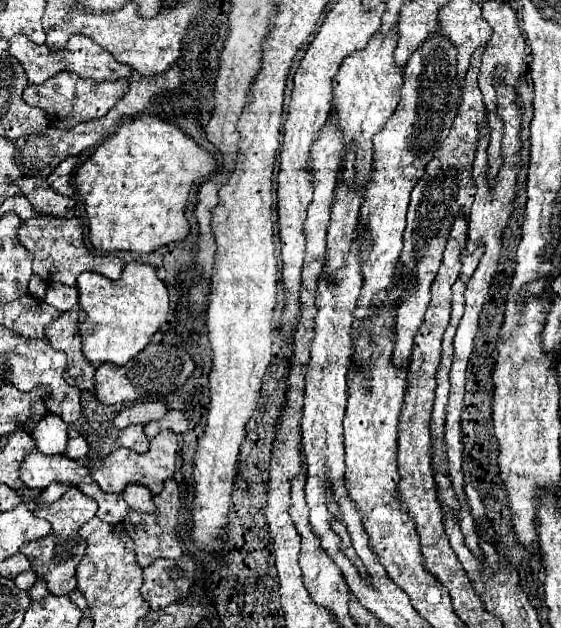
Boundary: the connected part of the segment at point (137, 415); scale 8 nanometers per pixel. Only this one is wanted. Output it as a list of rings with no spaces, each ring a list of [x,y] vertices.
[[[135,403],[135,405],[131,405],[131,407],[125,407],[115,419],[113,419],[113,427],[115,429],[125,429],[125,427],[129,427],[129,425],[135,425],[135,423],[139,423],[139,425],[145,425],[145,423],[149,423],[149,421],[157,421],[157,419],[161,419],[163,415],[167,413],[167,407],[165,407],[165,403]]]

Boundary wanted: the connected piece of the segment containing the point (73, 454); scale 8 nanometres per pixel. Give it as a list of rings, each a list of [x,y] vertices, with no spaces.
[[[69,429],[67,435],[69,435],[69,441],[67,441],[67,447],[61,455],[69,457],[69,459],[75,459],[75,461],[83,459],[89,453],[89,445],[87,445],[85,437],[81,433],[77,433],[75,429]]]

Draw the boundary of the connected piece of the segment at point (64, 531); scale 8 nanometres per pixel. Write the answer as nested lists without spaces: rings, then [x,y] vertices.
[[[69,487],[61,495],[61,499],[57,499],[55,503],[49,503],[49,505],[41,505],[33,513],[41,519],[47,519],[53,525],[53,529],[47,537],[21,547],[21,553],[31,559],[31,569],[35,571],[35,575],[39,579],[43,579],[47,583],[47,589],[53,595],[69,595],[75,589],[75,567],[85,553],[85,541],[79,537],[79,529],[81,529],[81,525],[85,525],[85,521],[95,517],[97,503],[95,503],[95,499],[83,495],[77,487]]]

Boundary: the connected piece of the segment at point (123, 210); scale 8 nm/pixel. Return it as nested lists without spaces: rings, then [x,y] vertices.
[[[141,115],[133,121],[125,121],[117,131],[97,147],[97,151],[83,161],[75,171],[75,185],[83,197],[85,213],[89,217],[89,241],[97,251],[135,251],[151,253],[171,241],[183,241],[189,235],[189,223],[185,219],[185,205],[189,189],[215,173],[215,157],[201,149],[189,135],[177,125],[165,123],[153,115]]]

